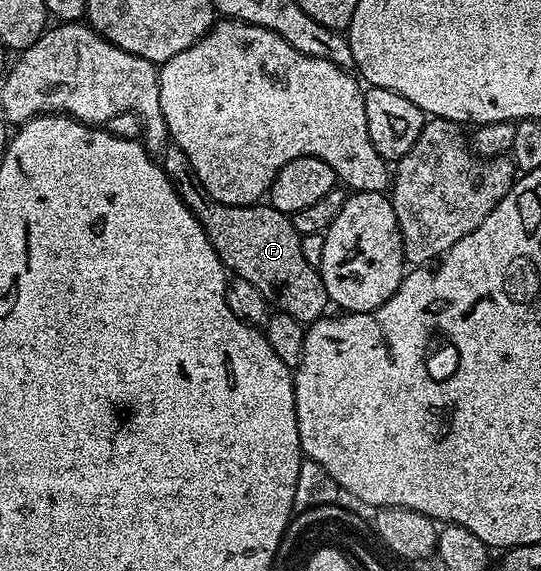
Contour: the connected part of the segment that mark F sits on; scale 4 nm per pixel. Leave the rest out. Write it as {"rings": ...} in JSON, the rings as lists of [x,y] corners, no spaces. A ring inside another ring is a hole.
{"rings":[[[167,146],[160,162],[174,182],[184,205],[188,205],[196,221],[200,221],[208,241],[212,241],[212,249],[216,249],[220,261],[231,276],[244,277],[244,281],[260,289],[271,308],[300,324],[315,323],[327,314],[324,281],[319,268],[304,261],[304,252],[300,250],[302,236],[293,227],[291,216],[280,213],[262,201],[249,203],[246,207],[216,202],[204,188],[198,186],[192,165],[188,157],[184,157],[184,149]]]}

